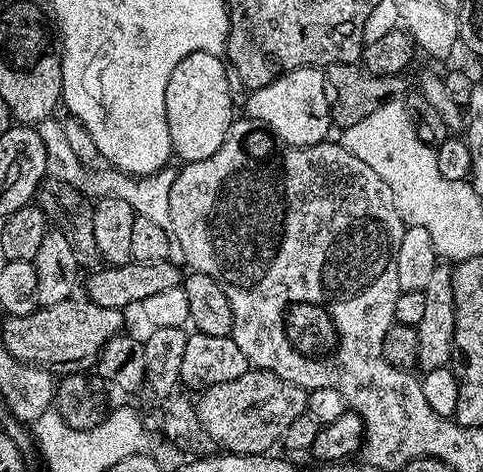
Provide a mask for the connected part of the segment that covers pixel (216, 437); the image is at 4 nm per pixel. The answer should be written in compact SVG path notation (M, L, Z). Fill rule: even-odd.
M247 369L240 379L232 379L228 383L216 383L216 387L201 390L202 397L196 404L196 421L216 444L219 450L227 453L244 453L247 455L266 455L275 444L281 442L282 436L288 431L296 419L296 415L306 412L307 390L300 388L296 383L288 383L288 379L280 379L280 375L270 373L266 369Z

